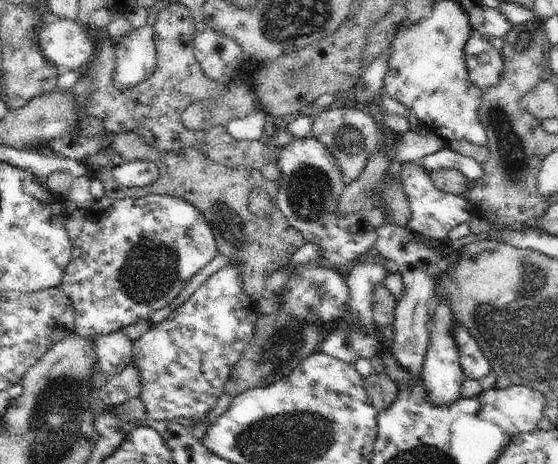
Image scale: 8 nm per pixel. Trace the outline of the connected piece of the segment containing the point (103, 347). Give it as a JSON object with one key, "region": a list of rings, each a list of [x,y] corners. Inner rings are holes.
{"region":[[[122,331],[96,337],[92,342],[92,350],[97,366],[105,375],[119,374],[132,362],[132,340]]]}

